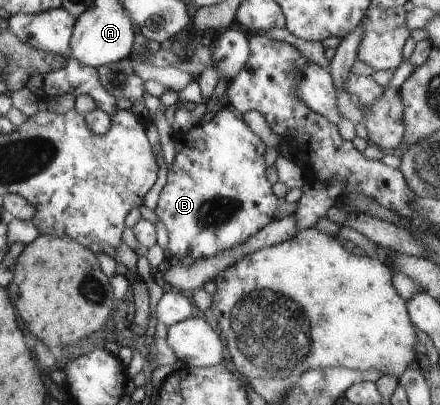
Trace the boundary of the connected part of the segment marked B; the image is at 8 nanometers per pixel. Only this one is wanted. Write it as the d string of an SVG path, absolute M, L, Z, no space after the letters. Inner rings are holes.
M222 106L207 123L192 125L186 132L173 132L174 163L167 167L167 182L159 195L154 211L167 229L168 254L174 261L189 256L194 261L217 256L217 253L246 243L256 232L274 219L279 200L271 190L265 172L266 144L257 136L233 108Z

